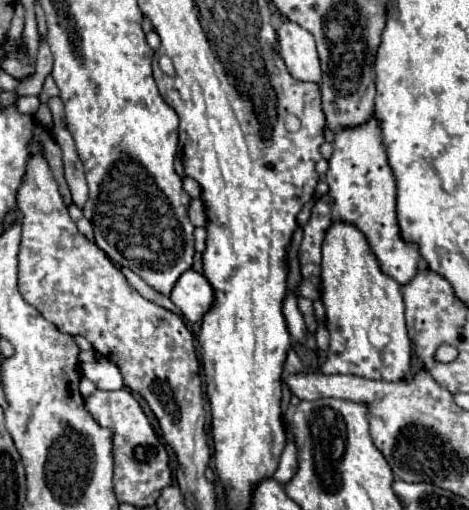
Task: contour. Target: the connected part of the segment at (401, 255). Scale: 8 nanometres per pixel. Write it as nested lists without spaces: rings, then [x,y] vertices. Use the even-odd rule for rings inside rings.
[[[376,116],[360,126],[350,126],[336,132],[334,138],[334,154],[328,162],[326,182],[330,192],[312,208],[312,216],[304,226],[304,238],[298,252],[302,282],[298,284],[296,292],[284,300],[282,314],[288,326],[288,332],[294,340],[306,342],[306,326],[300,322],[300,310],[296,306],[296,296],[304,296],[310,300],[318,300],[320,294],[320,260],[322,260],[322,240],[330,224],[334,222],[348,222],[356,226],[368,240],[372,254],[376,256],[380,270],[396,280],[400,286],[408,284],[420,266],[420,252],[416,244],[404,242],[400,238],[400,226],[396,226],[396,180],[392,168],[386,160],[384,142],[380,138],[380,124]]]

